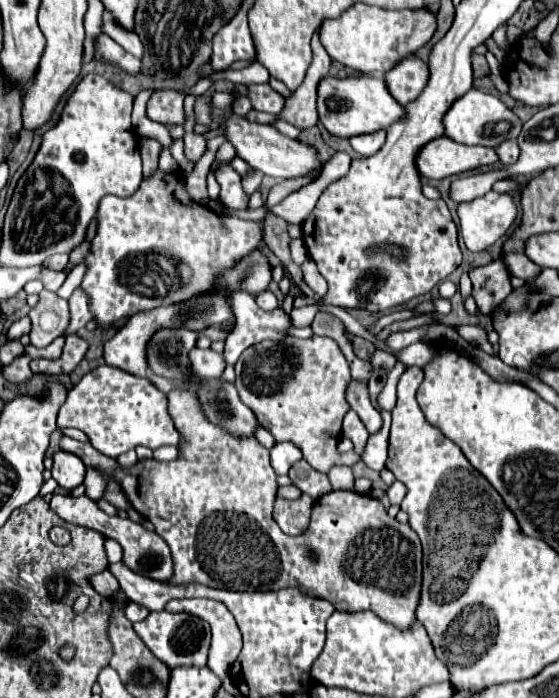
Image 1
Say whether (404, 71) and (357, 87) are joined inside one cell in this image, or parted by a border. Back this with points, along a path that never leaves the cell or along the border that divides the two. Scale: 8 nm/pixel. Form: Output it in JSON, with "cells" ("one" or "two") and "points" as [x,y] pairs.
{"cells":"two","points":[[384,75],[385,82],[388,86],[389,92],[391,93],[391,96],[393,98],[396,98],[397,102],[405,107]]}

